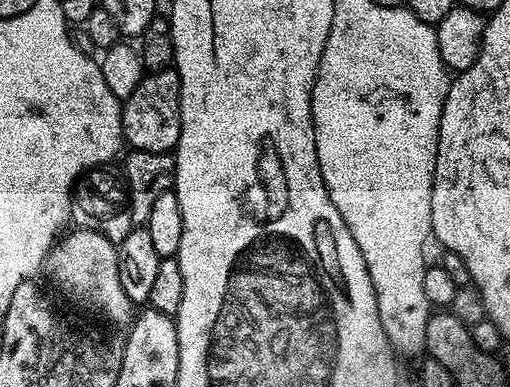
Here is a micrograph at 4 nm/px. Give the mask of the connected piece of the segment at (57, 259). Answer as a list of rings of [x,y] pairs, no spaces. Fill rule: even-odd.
[[[95,228],[70,231],[69,235],[58,237],[49,249],[43,263],[44,273],[49,273],[50,280],[61,289],[67,301],[82,306],[89,314],[98,314],[113,326],[128,327],[135,314],[135,303],[123,292],[123,284],[119,284],[117,246],[109,243],[109,234],[101,234]]]

